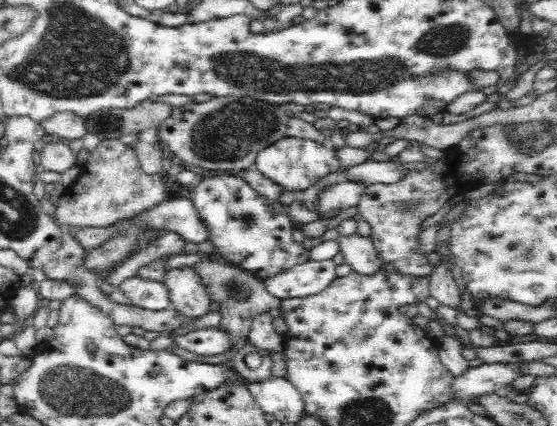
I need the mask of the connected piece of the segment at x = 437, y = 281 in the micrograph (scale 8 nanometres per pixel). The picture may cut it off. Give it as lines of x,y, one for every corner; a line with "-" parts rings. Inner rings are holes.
439,263
433,266
429,279
430,295
439,301
440,305
451,308
461,308
461,296
455,278
446,266
447,263

